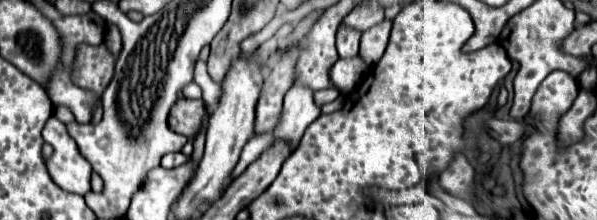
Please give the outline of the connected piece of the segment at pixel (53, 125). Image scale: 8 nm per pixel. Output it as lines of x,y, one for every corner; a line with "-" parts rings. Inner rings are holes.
51,115
43,128
43,140
53,146
53,156
47,160
47,172
51,180
63,188
65,192
73,194
87,194
91,190
91,164
79,156
77,144
67,136
67,128

